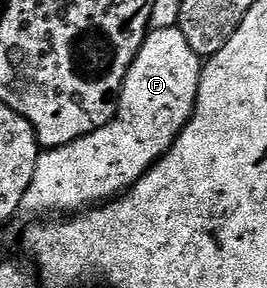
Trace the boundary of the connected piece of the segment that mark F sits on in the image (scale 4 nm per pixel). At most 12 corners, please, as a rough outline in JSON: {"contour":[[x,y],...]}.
{"contour":[[150,29],[99,131],[38,155],[20,212],[132,189],[197,102],[202,58]]}

